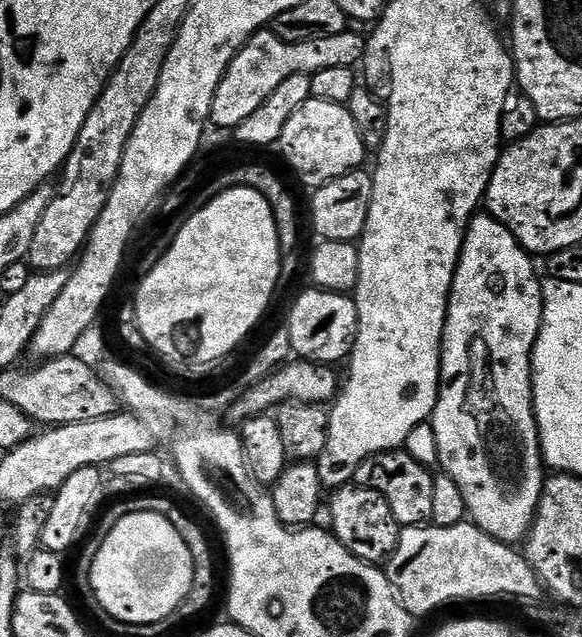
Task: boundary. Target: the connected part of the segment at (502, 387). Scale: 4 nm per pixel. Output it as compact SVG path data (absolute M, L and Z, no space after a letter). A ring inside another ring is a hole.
M476 215L467 224L467 232L463 234L463 250L459 252L459 262L453 275L451 294L447 300L447 318L443 328L443 350L439 360L439 394L429 422L433 435L437 439L439 465L442 472L451 477L453 483L457 483L461 499L465 499L466 516L469 518L470 524L476 525L493 539L508 543L519 543L526 538L531 524L535 521L535 512L539 506L539 496L545 480L543 452L539 450L539 428L535 418L533 391L531 390L531 356L535 350L543 318L543 281L531 261L534 261L532 254L521 248L514 235L496 217Z

